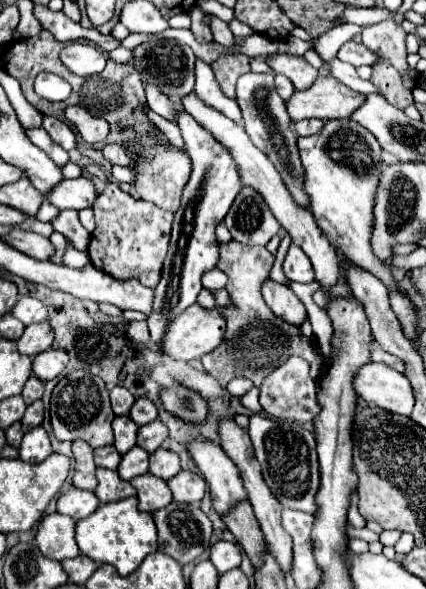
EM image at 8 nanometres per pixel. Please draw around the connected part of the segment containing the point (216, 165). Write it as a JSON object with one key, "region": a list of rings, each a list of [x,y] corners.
{"region":[[[186,112],[178,114],[178,126],[182,130],[184,150],[188,150],[188,156],[192,160],[192,174],[188,184],[184,186],[182,204],[174,214],[168,256],[164,260],[160,284],[156,286],[154,310],[148,316],[148,328],[154,344],[160,342],[158,336],[162,336],[162,328],[168,324],[168,320],[196,302],[202,290],[202,272],[212,270],[218,262],[218,242],[214,236],[214,228],[224,220],[226,212],[230,210],[234,198],[240,194],[242,188],[240,170],[236,168],[236,162],[232,160],[228,148],[216,142],[214,136]]]}

